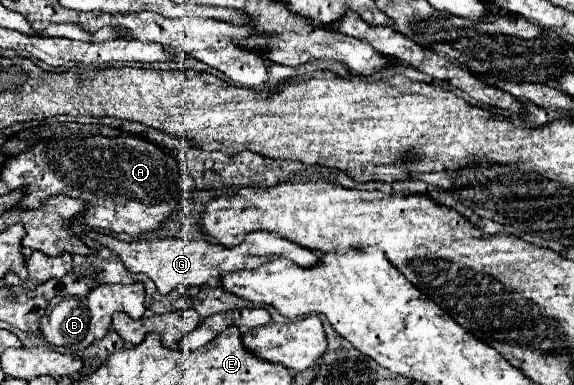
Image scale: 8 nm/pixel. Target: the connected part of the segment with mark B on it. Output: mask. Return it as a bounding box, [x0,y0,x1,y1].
[41,282,145,350]

